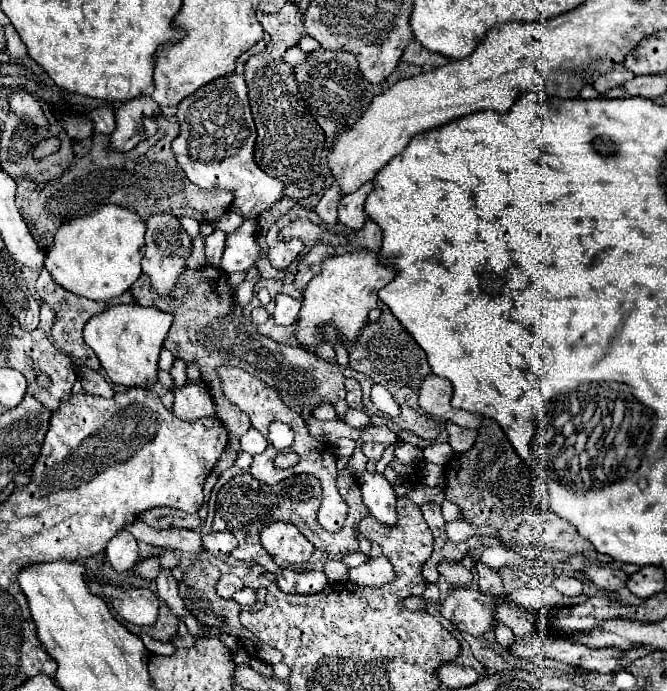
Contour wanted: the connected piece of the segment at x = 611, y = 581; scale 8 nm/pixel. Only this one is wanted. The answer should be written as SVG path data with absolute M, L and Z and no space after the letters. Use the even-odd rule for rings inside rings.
M597 564L587 566L587 568L583 570L583 574L585 574L597 588L601 588L601 590L611 590L611 592L619 590L619 588L627 582L627 578L629 578L629 576L627 576L623 570L619 570L619 568L597 566Z

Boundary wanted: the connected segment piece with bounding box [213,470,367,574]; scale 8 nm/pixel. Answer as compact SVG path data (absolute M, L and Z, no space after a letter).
M347 470L339 472L339 484L341 484L343 498L347 498L347 508L349 508L347 510L347 520L345 520L343 528L339 530L339 534L337 532L327 532L327 530L321 528L321 524L317 524L317 510L319 510L319 504L321 504L321 484L319 484L319 480L313 480L313 476L293 476L289 480L283 480L281 484L267 486L267 484L257 482L251 474L237 474L221 488L221 492L217 496L217 512L215 512L213 530L215 532L231 532L237 538L239 544L231 552L233 558L261 562L273 574L277 574L277 566L275 566L273 558L259 544L261 528L269 526L271 522L291 520L301 532L305 532L307 540L319 550L325 550L325 552L331 552L331 554L357 552L359 542L357 542L355 526L361 522L361 518L367 516L367 508L361 500L359 482Z

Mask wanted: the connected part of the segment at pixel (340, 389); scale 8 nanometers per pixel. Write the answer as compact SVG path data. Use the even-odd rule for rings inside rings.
M203 266L197 270L187 268L181 274L179 284L175 286L173 294L169 296L157 294L151 288L149 276L141 274L139 280L129 288L129 292L133 294L135 304L153 306L153 308L159 308L161 312L173 314L175 320L173 320L173 326L163 346L171 350L175 358L181 358L187 364L191 362L201 364L201 378L209 386L209 392L215 404L215 412L219 420L223 422L223 426L229 430L229 446L225 454L219 458L219 462L215 464L213 468L215 474L221 474L235 464L237 452L241 452L239 436L249 430L249 420L245 412L241 412L229 400L223 398L221 384L215 372L219 366L237 366L261 378L269 388L281 394L283 404L287 404L293 412L301 414L303 420L306 421L305 424L309 424L308 420L313 410L325 402L335 406L339 420L345 420L345 412L349 408L345 402L345 378L351 374L351 368L343 368L339 364L325 362L323 358L307 352L305 348L275 342L259 334L255 330L255 324L245 324L245 316L239 304L235 302L235 292L229 286L229 276L221 268L213 268L213 266Z

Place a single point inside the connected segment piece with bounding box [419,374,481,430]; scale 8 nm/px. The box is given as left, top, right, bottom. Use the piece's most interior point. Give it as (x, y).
(436, 392)

